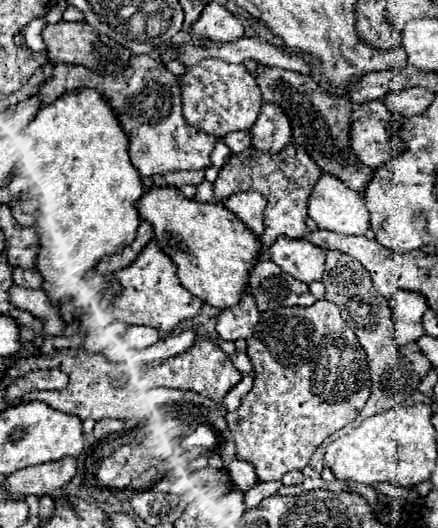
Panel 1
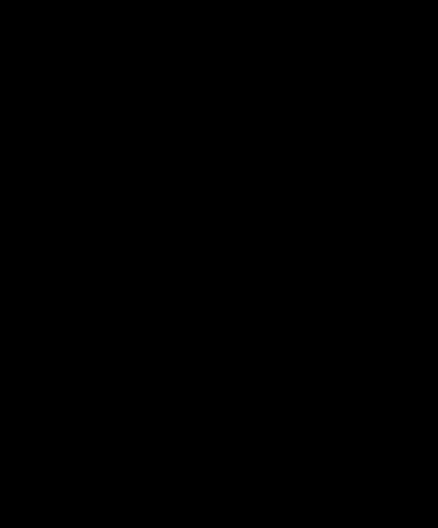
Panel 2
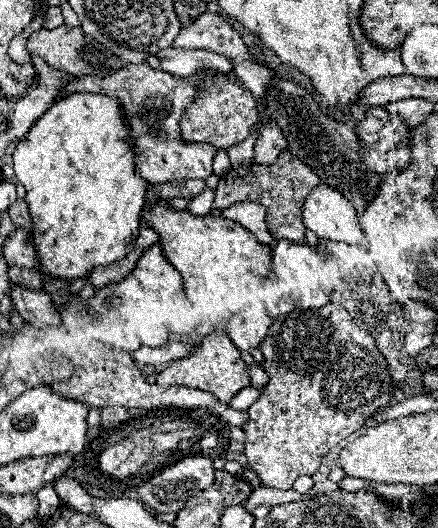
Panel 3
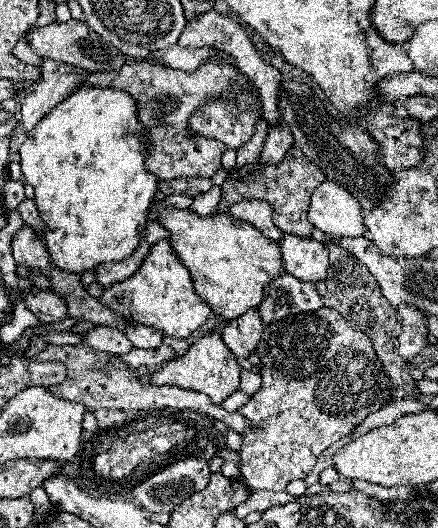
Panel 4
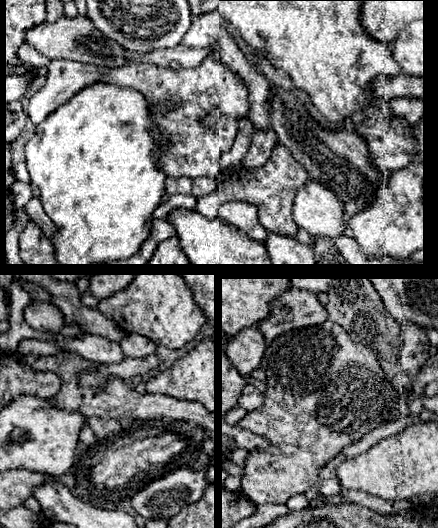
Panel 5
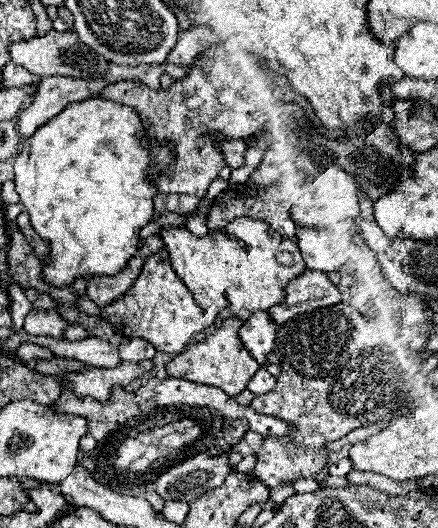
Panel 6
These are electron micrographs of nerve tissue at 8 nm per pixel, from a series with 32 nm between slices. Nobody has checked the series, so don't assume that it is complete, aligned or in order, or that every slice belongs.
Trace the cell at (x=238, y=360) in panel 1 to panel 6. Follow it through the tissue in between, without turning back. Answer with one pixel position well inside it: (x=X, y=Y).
(x=264, y=382)

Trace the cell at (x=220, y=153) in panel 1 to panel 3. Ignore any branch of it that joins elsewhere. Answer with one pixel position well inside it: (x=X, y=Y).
(x=222, y=161)

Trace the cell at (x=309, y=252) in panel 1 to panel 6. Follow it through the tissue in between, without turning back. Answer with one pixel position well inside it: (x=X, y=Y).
(x=322, y=253)

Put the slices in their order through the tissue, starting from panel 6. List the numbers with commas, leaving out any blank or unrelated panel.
6, 5, 4, 3, 1

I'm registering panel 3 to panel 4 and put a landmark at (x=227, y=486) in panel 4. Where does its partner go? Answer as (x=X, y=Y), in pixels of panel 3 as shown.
(x=234, y=483)

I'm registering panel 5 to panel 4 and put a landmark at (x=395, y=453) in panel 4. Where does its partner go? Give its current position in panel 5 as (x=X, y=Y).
(x=397, y=467)

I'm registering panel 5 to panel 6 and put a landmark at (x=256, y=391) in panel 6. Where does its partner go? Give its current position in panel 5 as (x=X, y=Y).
(x=244, y=409)

